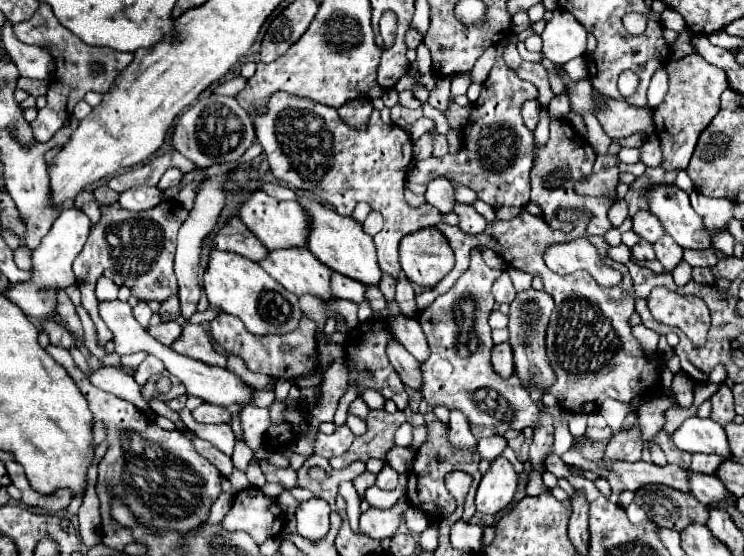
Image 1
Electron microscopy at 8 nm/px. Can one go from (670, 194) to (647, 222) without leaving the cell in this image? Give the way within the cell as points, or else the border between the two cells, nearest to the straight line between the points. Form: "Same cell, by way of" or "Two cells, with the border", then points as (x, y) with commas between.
Two cells, with the border (649, 210), (651, 213), (653, 213), (653, 215), (656, 215), (659, 218), (659, 221), (661, 222), (663, 229), (665, 230), (665, 234)

